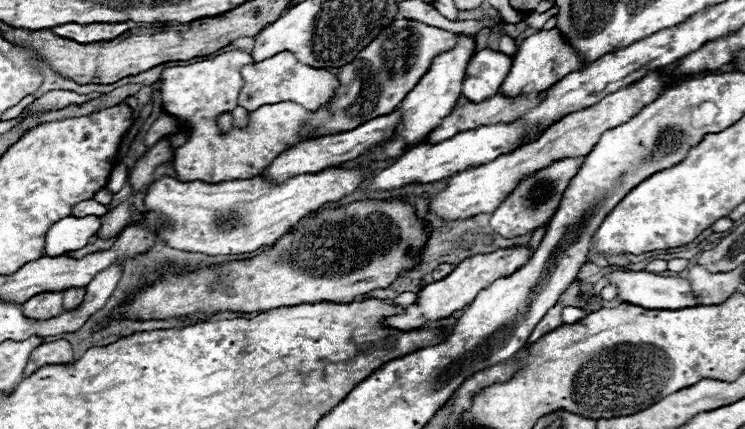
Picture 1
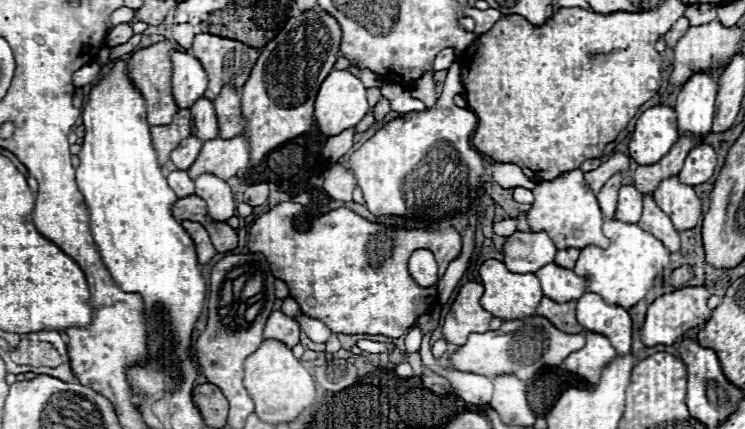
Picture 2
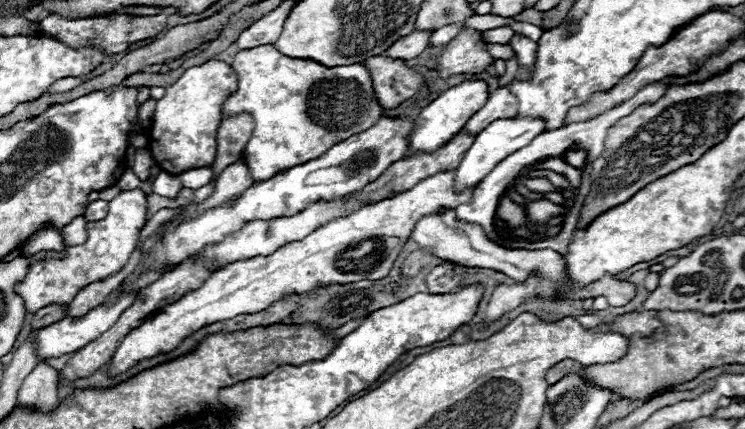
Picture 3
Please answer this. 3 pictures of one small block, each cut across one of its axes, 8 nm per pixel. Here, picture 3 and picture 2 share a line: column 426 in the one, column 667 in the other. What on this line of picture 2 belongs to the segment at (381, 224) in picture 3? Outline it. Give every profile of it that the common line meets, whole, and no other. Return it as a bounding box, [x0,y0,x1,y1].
[654,176,702,230]

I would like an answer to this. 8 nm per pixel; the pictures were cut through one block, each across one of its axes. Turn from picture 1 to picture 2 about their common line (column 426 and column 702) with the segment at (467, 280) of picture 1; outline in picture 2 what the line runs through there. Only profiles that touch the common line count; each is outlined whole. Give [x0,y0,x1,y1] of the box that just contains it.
[640,286,710,346]

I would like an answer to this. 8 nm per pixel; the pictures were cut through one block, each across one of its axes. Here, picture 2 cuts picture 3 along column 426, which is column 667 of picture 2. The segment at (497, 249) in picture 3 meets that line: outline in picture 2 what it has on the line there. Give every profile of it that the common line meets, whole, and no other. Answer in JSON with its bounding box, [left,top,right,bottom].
[638,196,680,252]

